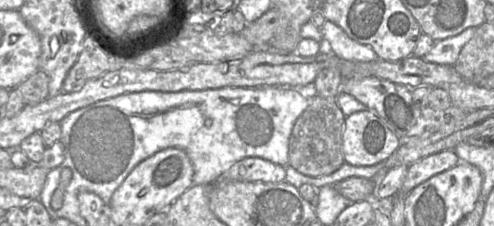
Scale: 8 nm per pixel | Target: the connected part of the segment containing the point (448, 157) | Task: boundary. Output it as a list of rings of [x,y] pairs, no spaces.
[[[446,150],[424,157],[408,166],[404,182],[398,191],[408,194],[417,185],[461,163],[454,150]]]

